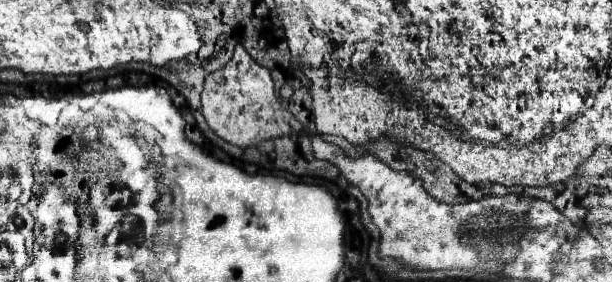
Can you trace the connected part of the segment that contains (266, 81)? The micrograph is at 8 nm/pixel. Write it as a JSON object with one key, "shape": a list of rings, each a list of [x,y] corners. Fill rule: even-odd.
{"shape":[[[241,44],[235,47],[231,61],[223,69],[213,71],[205,79],[201,107],[209,127],[237,147],[255,147],[267,139],[297,131],[297,119],[275,97],[269,69],[257,65]]]}

